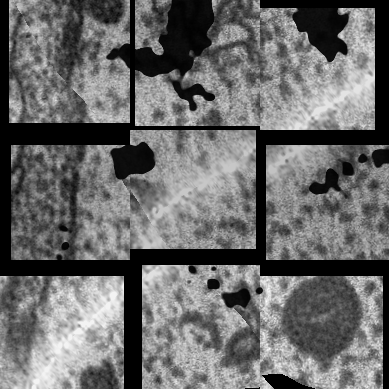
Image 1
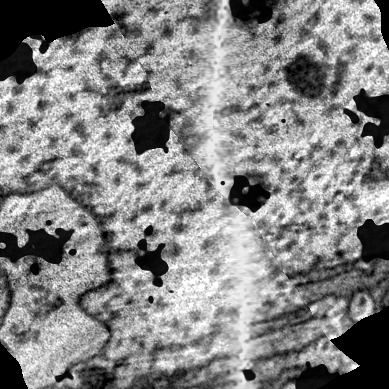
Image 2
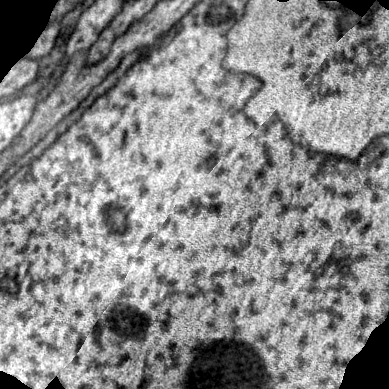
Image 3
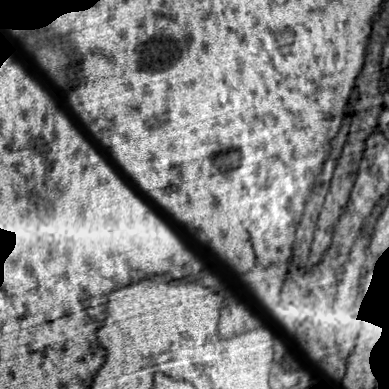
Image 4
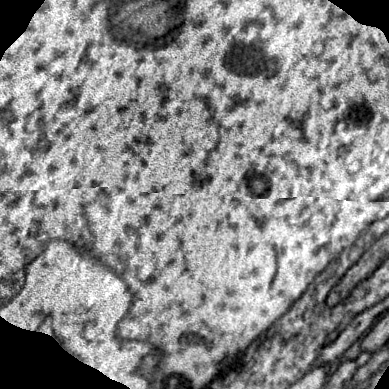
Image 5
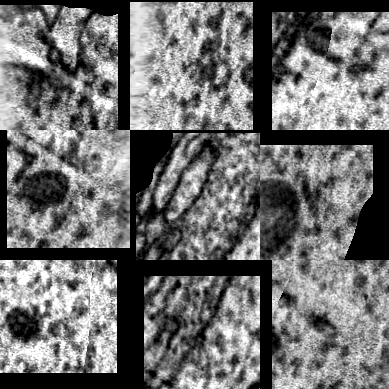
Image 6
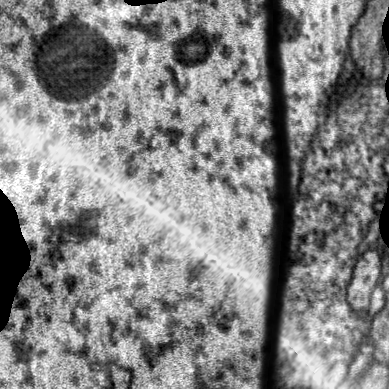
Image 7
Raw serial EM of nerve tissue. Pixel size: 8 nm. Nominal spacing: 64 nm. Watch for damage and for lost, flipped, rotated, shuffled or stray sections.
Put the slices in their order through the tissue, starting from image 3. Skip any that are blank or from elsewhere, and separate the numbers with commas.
3, 2, 4, 5, 6, 1, 7

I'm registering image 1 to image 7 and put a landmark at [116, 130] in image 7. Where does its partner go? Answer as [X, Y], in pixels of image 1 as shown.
[290, 247]

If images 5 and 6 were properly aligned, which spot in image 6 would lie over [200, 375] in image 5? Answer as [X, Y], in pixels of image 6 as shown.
[298, 56]

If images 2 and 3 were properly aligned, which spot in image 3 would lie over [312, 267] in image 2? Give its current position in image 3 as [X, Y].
[27, 169]

